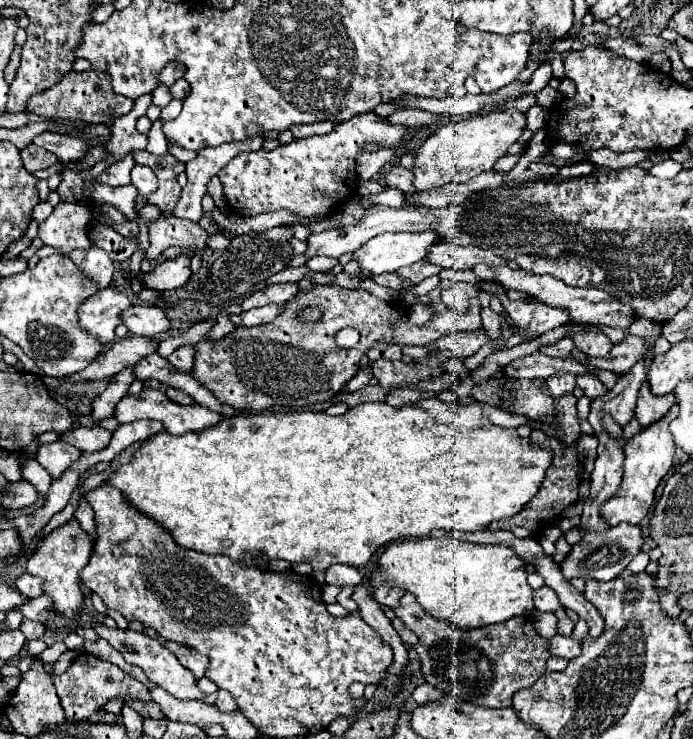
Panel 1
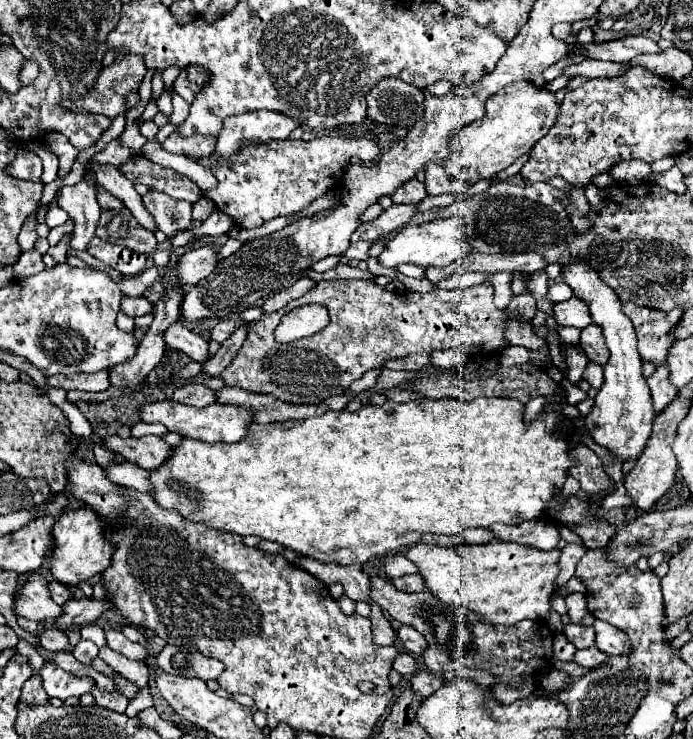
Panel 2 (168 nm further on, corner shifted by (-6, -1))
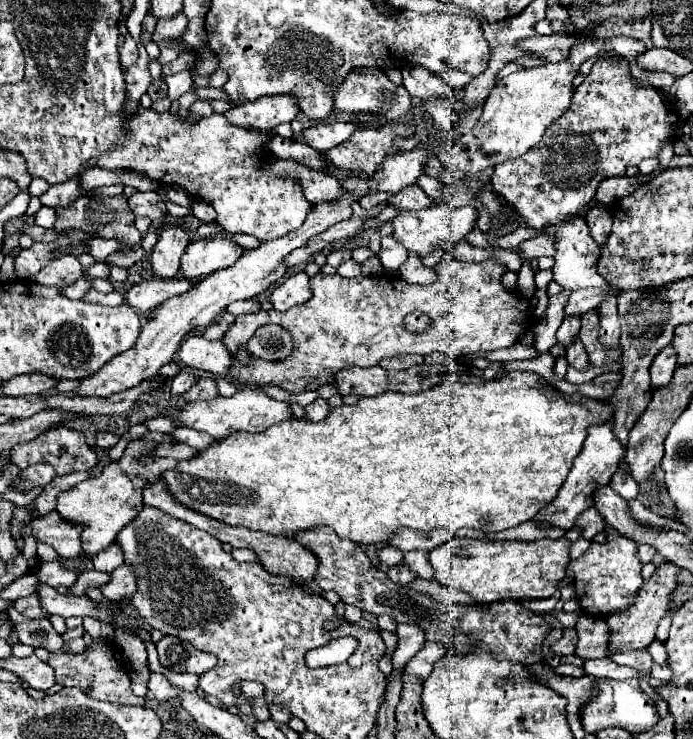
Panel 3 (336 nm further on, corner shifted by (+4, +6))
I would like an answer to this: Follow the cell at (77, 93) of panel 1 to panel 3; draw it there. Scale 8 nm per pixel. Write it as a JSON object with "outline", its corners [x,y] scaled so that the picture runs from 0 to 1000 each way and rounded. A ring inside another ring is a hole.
{"outline":[[[183,47],[183,58],[177,58],[172,72],[175,72],[175,88],[177,91],[189,91],[198,83],[198,58],[189,47]]]}

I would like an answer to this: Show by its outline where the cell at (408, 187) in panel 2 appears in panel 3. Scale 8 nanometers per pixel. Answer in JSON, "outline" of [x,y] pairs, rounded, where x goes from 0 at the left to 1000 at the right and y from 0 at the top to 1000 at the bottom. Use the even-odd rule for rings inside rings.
{"outline":[[[593,250],[593,253],[579,256],[576,261],[570,261],[570,264],[561,269],[561,275],[567,275],[567,277],[576,280],[576,283],[593,283],[593,286],[622,280],[622,269],[619,269],[602,250]]]}

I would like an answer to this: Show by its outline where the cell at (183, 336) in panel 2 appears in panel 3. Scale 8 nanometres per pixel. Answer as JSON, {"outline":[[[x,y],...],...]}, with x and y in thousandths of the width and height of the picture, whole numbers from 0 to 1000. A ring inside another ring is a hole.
{"outline":[[[270,456],[258,472],[261,491],[276,499],[307,505],[313,510],[328,510],[336,497],[336,480],[319,461],[299,461],[293,456]]]}

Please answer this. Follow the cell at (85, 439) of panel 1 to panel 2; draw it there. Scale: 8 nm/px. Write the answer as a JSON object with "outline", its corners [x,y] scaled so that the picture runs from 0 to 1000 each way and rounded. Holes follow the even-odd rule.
{"outline":[[[169,587],[149,593],[149,604],[175,614],[180,622],[195,625],[209,636],[227,633],[244,614],[244,604],[229,590],[206,593],[172,593]]]}

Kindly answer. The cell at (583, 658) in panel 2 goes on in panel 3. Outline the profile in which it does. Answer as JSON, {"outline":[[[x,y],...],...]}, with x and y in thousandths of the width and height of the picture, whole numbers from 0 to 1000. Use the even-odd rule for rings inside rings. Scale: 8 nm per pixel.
{"outline":[[[876,889],[870,892],[850,892],[844,897],[844,911],[853,913],[853,916],[876,916],[876,919],[911,919],[911,916],[925,916],[919,905],[911,905],[911,903],[896,903],[885,894],[879,894]]]}

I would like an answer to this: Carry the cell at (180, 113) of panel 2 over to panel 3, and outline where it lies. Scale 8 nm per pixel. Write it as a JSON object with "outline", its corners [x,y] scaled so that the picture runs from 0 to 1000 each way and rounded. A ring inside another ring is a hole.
{"outline":[[[261,96],[261,99],[253,99],[247,104],[238,104],[238,112],[244,115],[244,134],[247,137],[255,137],[267,123],[276,120],[278,115],[278,104],[273,101],[273,96]]]}

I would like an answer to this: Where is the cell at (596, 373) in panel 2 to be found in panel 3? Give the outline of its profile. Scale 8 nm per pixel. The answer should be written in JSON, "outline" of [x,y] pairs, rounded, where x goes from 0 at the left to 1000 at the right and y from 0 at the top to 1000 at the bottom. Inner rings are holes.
{"outline":[[[830,459],[821,470],[815,470],[815,475],[818,475],[818,488],[824,497],[830,497],[830,499],[847,499],[850,497],[847,475],[835,459]]]}

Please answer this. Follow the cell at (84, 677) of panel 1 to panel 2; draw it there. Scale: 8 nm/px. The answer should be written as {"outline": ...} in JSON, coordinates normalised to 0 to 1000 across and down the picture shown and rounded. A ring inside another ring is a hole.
{"outline":[[[68,896],[59,907],[59,920],[62,920],[62,931],[71,942],[85,945],[85,947],[97,947],[102,942],[114,945],[126,936],[131,936],[131,928],[137,928],[137,920],[123,915],[102,915],[94,907],[88,907],[82,899]]]}

